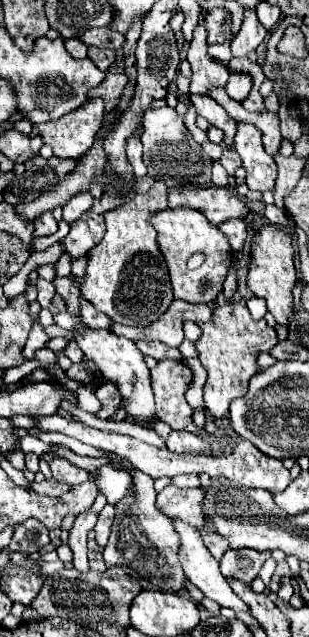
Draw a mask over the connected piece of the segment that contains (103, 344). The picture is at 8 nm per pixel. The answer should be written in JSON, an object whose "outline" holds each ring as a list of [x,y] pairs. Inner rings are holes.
{"outline":[[[67,310],[53,314],[53,324],[57,324],[59,328],[63,328],[67,332],[73,332],[73,340],[83,350],[83,354],[97,366],[97,370],[101,370],[105,380],[111,380],[117,384],[121,396],[127,400],[127,416],[129,418],[137,418],[143,422],[155,420],[155,400],[153,400],[151,384],[149,384],[149,368],[143,360],[143,354],[135,346],[135,342],[131,342],[123,336],[115,336],[107,330],[91,330],[89,326],[81,324]]]}

